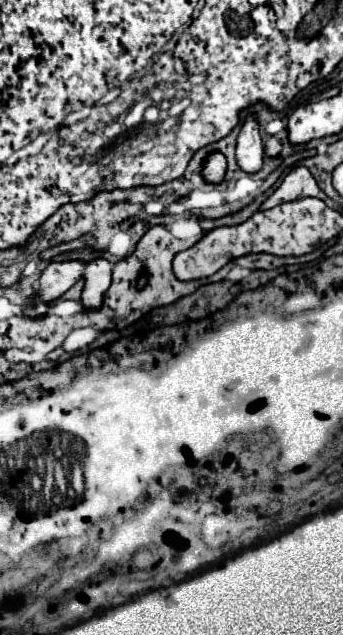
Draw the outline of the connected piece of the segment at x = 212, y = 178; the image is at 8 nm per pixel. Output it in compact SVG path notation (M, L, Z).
M212 152L202 162L202 178L208 184L220 184L226 174L226 156L222 152Z

